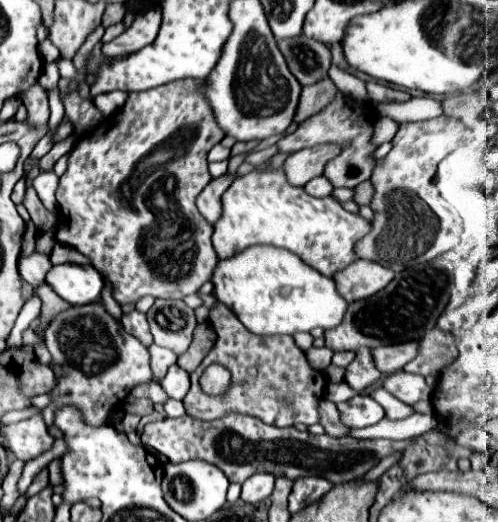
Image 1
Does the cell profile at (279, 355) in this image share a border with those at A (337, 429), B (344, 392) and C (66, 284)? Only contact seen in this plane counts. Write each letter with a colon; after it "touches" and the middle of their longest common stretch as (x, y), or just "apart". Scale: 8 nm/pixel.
A: touches (317, 411)
B: touches (324, 389)
C: apart

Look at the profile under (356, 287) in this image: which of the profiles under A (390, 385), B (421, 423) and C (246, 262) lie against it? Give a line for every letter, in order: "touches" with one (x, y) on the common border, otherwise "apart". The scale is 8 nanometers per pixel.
A: apart
B: apart
C: touches (338, 292)

